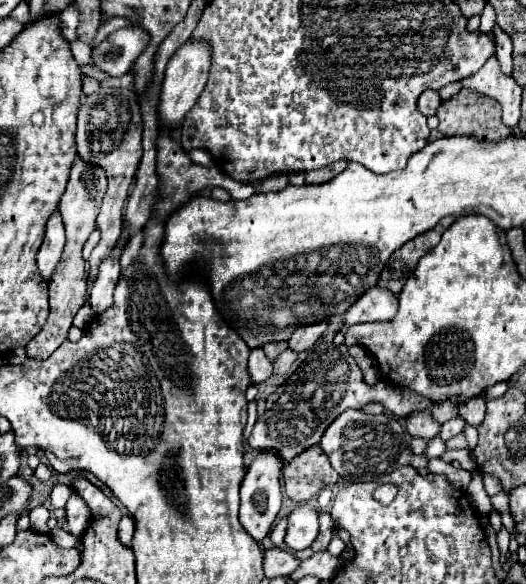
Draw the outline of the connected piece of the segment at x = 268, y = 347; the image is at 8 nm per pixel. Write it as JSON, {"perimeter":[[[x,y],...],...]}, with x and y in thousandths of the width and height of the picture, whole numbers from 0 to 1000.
{"perimeter":[[[513,586],[513,589],[502,589],[502,592],[498,592],[498,599],[506,603],[506,613],[510,613],[513,620],[521,620],[521,616],[529,613],[529,606],[536,606],[544,596],[548,596],[544,586]]]}

